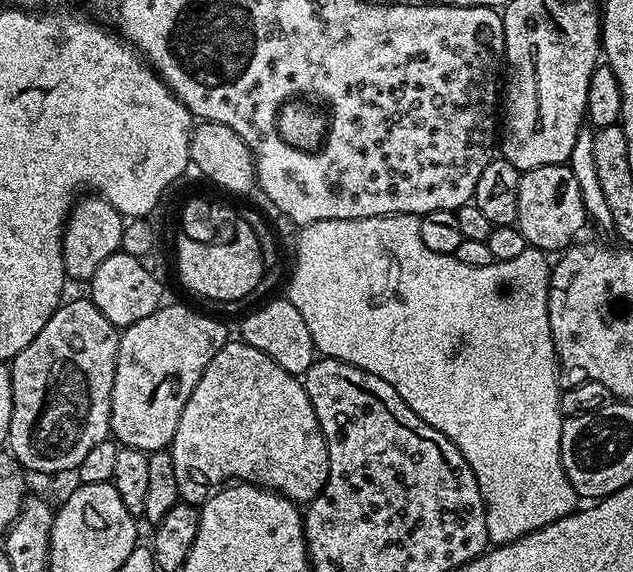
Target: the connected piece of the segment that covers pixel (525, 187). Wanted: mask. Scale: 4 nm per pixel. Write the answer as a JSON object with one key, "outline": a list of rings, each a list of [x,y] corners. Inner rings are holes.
{"outline":[[[542,165],[521,174],[518,181],[518,217],[514,226],[522,233],[529,248],[545,253],[563,252],[573,246],[577,238],[575,235],[583,229],[584,223],[582,193],[578,190],[578,180],[567,165]]]}

